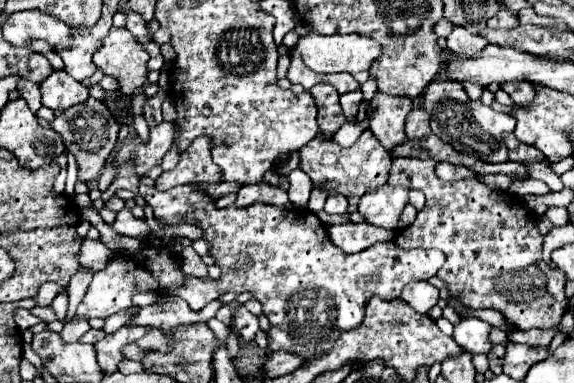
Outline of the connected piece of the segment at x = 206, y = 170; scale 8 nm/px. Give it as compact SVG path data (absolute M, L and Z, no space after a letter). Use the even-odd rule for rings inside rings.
M198 138L194 144L180 156L180 162L174 170L162 172L162 176L156 180L158 190L170 190L180 184L192 184L192 182L218 182L220 170L210 158L210 140Z

